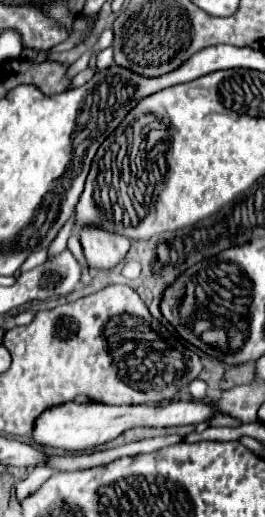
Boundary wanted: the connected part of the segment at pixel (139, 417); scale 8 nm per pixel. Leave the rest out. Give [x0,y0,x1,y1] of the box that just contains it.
[30,401,216,451]

